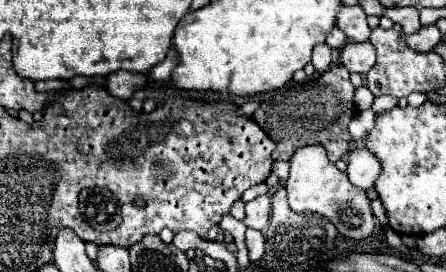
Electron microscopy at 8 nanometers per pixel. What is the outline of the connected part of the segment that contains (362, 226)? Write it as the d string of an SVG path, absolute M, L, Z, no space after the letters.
M307 145L297 149L289 163L291 163L291 175L285 183L285 189L289 197L289 207L295 213L319 213L327 217L343 237L355 241L373 235L375 217L367 193L351 185L347 173L341 173L331 161L327 161L327 153L323 153L319 145Z

